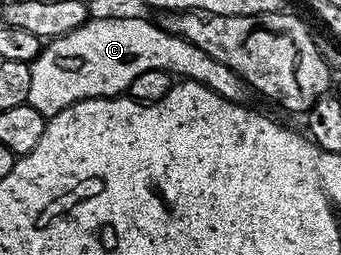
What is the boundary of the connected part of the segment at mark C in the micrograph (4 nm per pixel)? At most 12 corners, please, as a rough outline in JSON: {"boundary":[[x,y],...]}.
{"boundary":[[138,16],[87,19],[29,65],[47,118],[123,95],[144,70],[225,100],[244,85],[200,46]]}

